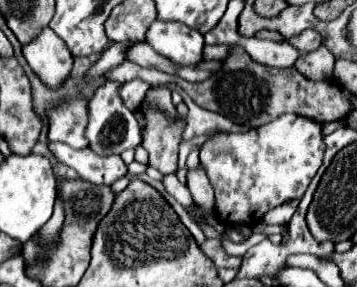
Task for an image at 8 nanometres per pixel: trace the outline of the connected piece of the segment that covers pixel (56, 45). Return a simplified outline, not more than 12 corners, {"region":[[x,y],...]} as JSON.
{"region":[[43,28],[23,56],[49,88],[63,84],[71,52]]}

